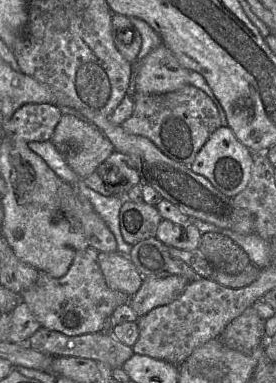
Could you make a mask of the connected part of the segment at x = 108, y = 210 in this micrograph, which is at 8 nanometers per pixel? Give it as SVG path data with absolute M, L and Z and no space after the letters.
M78 178L75 184L70 185L79 195L89 200L95 212L104 220L115 237L117 252L128 257L133 245L125 242L119 223L119 213L124 197L113 195L105 197L90 189L82 178Z

